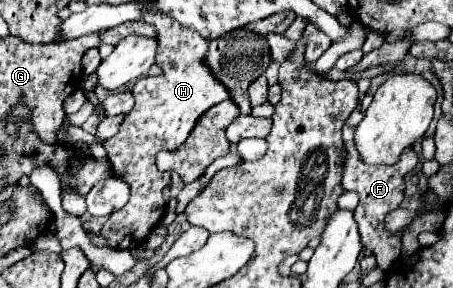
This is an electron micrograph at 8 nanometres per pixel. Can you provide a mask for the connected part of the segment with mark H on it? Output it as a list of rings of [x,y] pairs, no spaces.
[[[143,16],[145,22],[153,24],[159,36],[157,64],[163,68],[161,76],[143,76],[133,86],[135,106],[123,120],[119,132],[107,140],[103,146],[109,152],[109,162],[113,174],[131,186],[129,202],[111,214],[105,222],[101,234],[107,238],[109,248],[133,248],[147,238],[149,230],[159,222],[165,212],[163,188],[171,182],[171,174],[159,172],[155,166],[155,156],[161,150],[173,150],[183,140],[187,140],[197,118],[209,110],[213,104],[229,98],[229,90],[217,80],[213,70],[205,64],[205,54],[209,42],[189,28],[175,24],[169,16]]]

